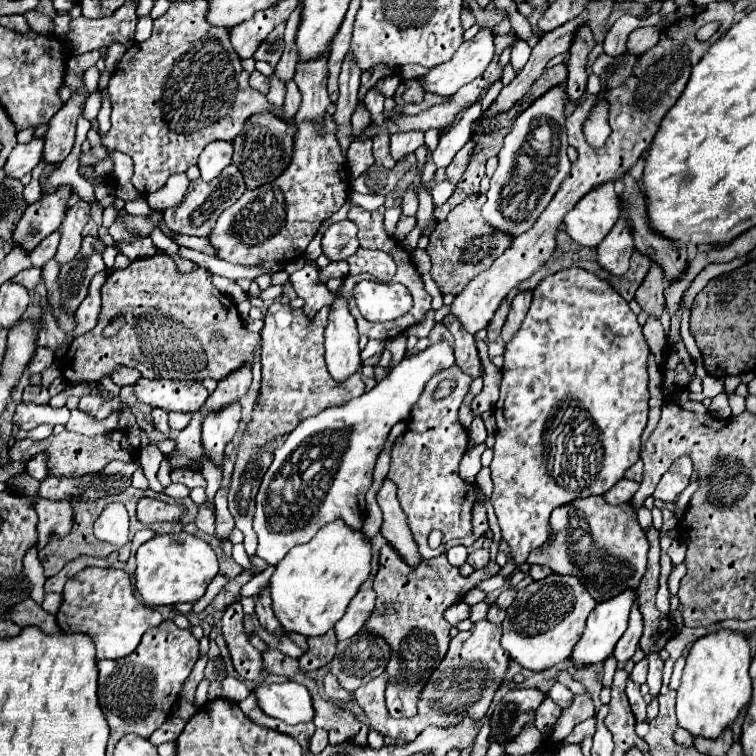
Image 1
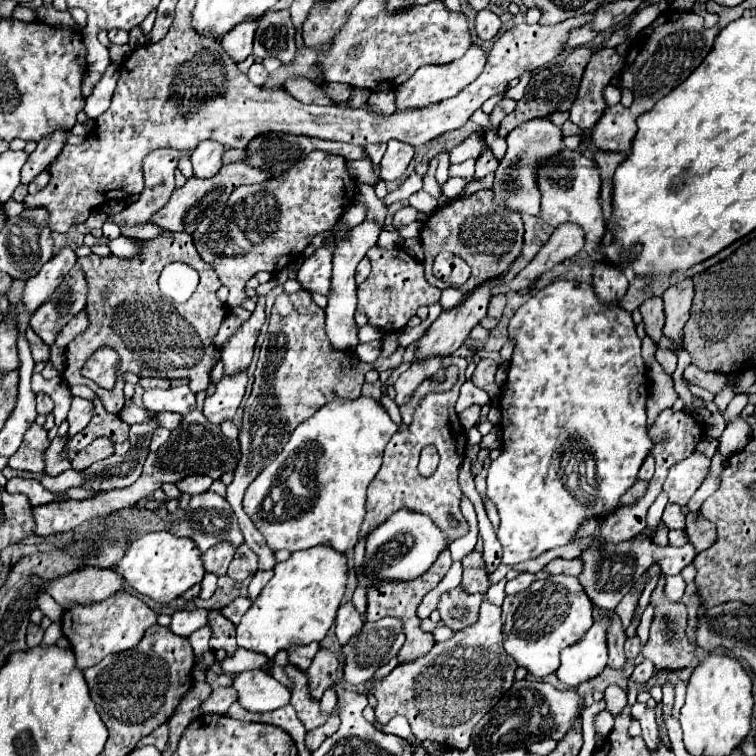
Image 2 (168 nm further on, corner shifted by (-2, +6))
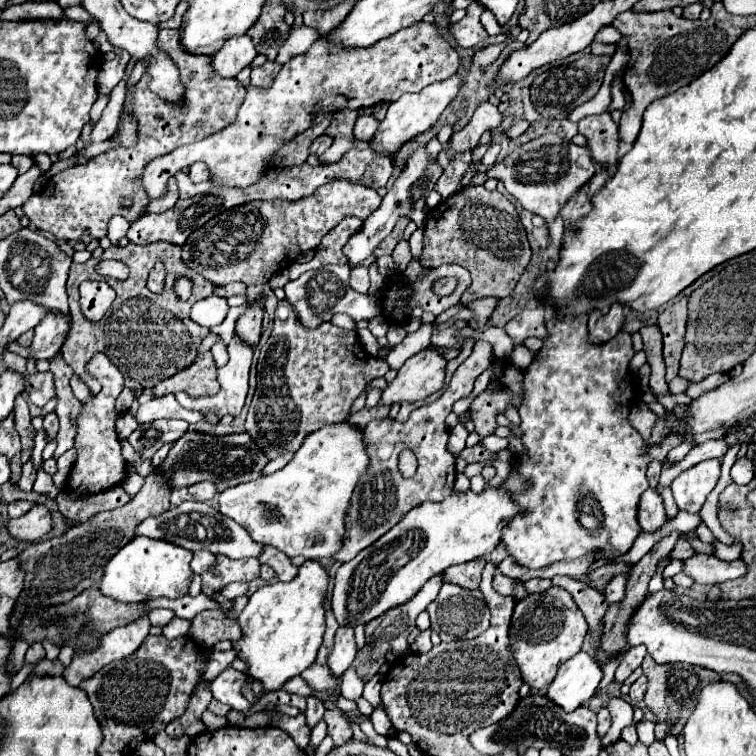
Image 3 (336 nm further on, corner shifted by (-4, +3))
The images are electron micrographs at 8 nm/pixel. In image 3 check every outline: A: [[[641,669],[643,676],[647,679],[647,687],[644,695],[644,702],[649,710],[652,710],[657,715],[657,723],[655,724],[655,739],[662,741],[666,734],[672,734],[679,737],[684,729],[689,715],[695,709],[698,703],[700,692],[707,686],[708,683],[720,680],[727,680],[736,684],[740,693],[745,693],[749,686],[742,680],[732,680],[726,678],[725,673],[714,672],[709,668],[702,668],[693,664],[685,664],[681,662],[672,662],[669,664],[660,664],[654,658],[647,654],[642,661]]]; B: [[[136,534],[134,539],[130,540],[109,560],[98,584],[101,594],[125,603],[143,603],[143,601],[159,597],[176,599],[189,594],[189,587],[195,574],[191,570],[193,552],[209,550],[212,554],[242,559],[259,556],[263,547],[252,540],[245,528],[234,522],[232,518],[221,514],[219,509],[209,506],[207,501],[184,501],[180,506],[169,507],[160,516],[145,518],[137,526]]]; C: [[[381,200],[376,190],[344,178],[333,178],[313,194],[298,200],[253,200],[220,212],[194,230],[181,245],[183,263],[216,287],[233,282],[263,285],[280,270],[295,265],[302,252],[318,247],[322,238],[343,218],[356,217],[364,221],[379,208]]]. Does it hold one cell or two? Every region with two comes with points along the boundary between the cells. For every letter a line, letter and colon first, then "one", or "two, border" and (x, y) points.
A: one
B: two, border (137, 535), (171, 541), (192, 553)
C: one

